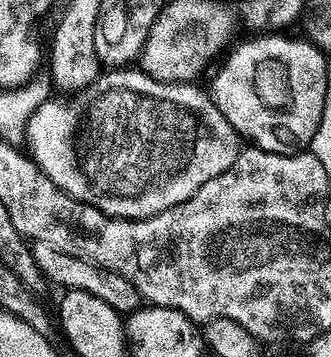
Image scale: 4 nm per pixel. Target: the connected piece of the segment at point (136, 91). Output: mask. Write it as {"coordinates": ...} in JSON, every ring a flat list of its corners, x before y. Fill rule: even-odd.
{"coordinates":[[140,69,106,70,104,73,98,74,97,80,93,83,74,90,70,94,73,95,70,99,50,97,33,111,29,123,26,125,24,136,24,142,29,143,28,154,37,162,42,173,51,177,51,181,55,181,55,185,68,193,72,199,77,199,81,203,89,203,95,209,113,216,114,219,149,219,155,213,163,213,163,209,187,201,196,193,199,185,207,185,207,181,211,181,211,177,217,175,219,165,233,163,235,157,239,157,239,153,243,150,243,140,231,125,231,121,227,121,227,117,223,117,223,113,219,113,217,106,213,104,212,99,202,88,200,91,199,88,193,86,197,85,192,82,164,83,146,75]]}

